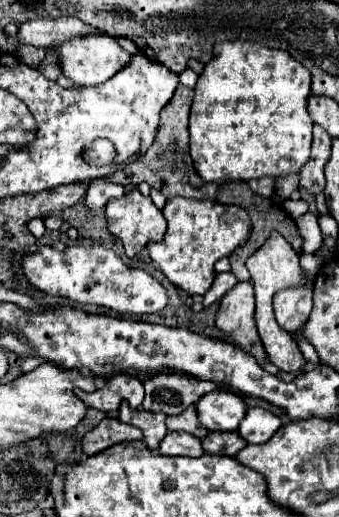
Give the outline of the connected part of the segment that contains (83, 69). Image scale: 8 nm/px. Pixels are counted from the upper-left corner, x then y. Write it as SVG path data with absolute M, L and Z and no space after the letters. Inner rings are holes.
M91 35L91 37L79 37L73 41L67 41L57 47L57 53L63 67L63 75L69 77L79 87L95 87L105 83L123 67L127 67L127 61L131 63L131 57L133 57L117 43L117 39L111 39L107 35L101 35L101 37Z

